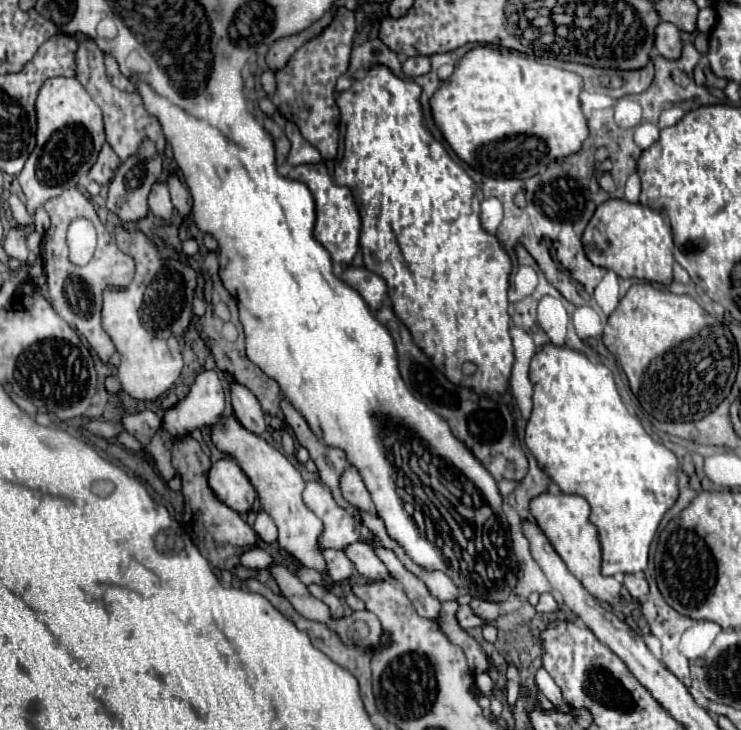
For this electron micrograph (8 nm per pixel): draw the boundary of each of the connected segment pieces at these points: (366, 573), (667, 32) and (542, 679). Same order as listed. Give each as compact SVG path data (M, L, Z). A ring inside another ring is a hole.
M353 543L349 549L345 549L345 555L353 561L359 575L371 579L371 581L389 581L391 573L385 567L385 563L377 557L375 549L367 543Z
M661 21L657 27L657 41L655 41L657 51L671 61L677 61L683 53L683 41L681 41L681 31L673 23Z
M539 669L537 671L537 677L535 677L535 681L537 681L537 687L539 687L539 691L551 701L551 703L555 703L561 711L565 711L565 709L569 709L569 705L567 703L563 703L563 697L561 697L561 689L557 687L557 683L553 681L553 677L545 671L545 669Z

